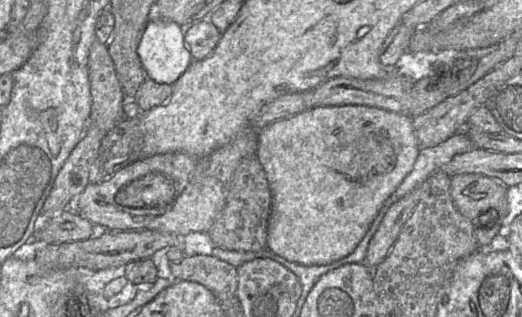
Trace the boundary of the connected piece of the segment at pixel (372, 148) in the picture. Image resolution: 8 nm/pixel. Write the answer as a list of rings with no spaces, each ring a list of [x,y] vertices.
[[[364,105],[320,106],[274,121],[258,130],[256,155],[265,170],[271,191],[267,247],[286,260],[305,266],[330,264],[351,254],[369,230],[385,200],[413,169],[421,149],[415,136],[412,119],[407,114]]]

